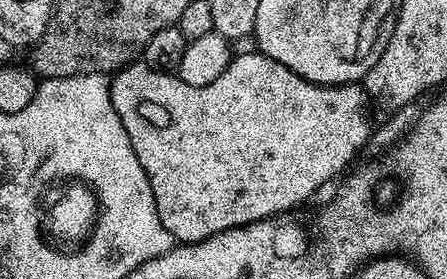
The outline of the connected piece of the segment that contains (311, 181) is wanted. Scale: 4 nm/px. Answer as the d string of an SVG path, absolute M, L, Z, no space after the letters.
M252 52L248 58L236 57L213 84L207 84L205 87L193 87L193 85L183 82L174 73L148 66L142 60L136 60L129 63L128 66L124 66L110 79L110 83L113 108L121 116L121 122L125 124L125 132L133 144L133 152L137 152L137 160L141 160L141 168L145 168L145 172L149 176L149 184L153 188L153 200L157 204L161 224L171 233L172 239L179 244L203 242L209 236L232 230L238 226L248 226L266 218L286 215L294 206L309 201L326 182L333 181L339 173L342 175L348 169L346 166L354 160L355 153L362 146L364 149L368 145L373 133L373 121L371 122L370 116L367 115L369 99L367 91L363 89L362 85L322 86L313 84L309 80L297 76L297 72L285 68L285 64L267 58L258 52Z

